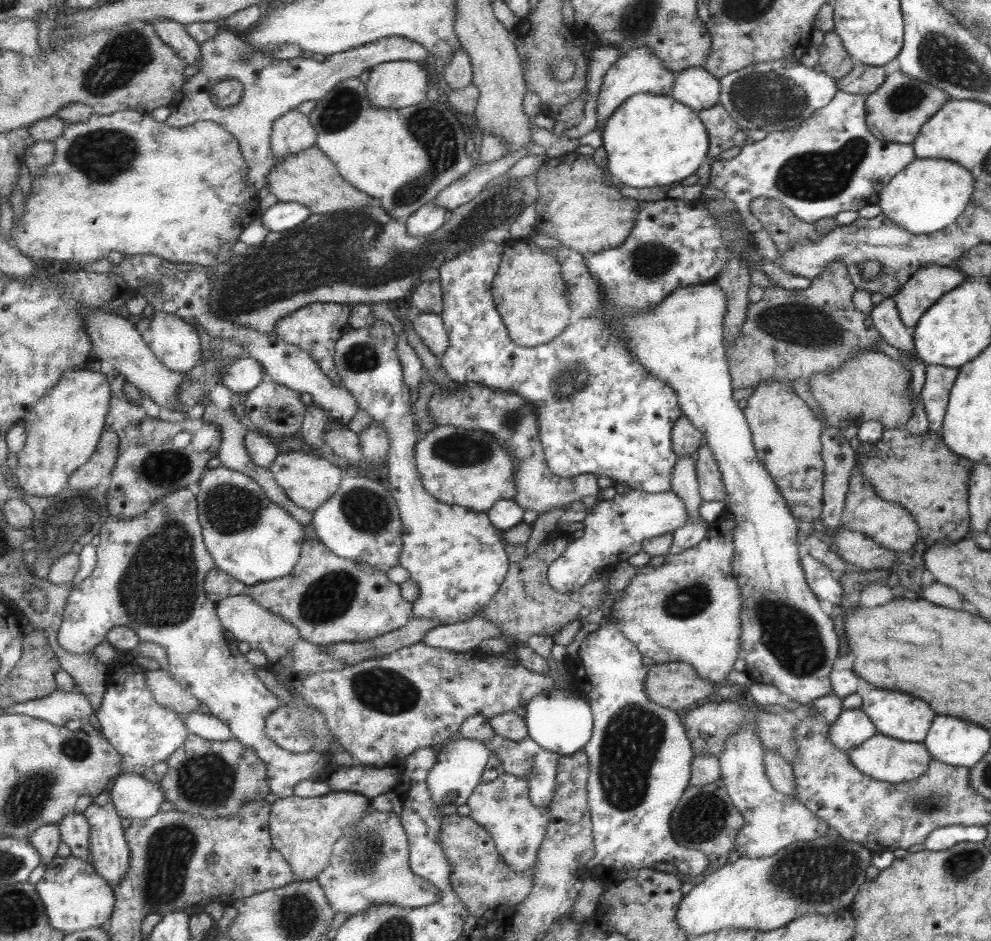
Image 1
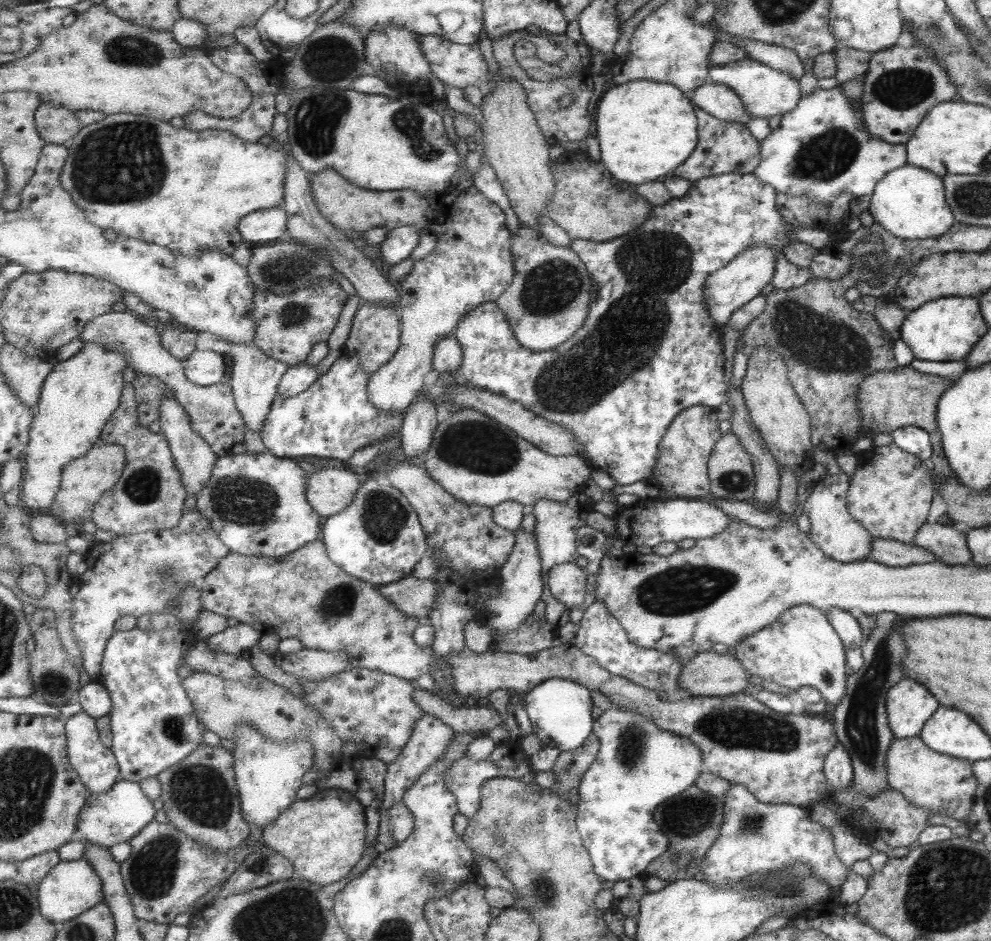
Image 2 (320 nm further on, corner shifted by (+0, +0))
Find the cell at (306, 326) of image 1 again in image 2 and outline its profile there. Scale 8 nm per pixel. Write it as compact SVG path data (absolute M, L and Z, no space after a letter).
M317 279L300 289L289 296L278 296L256 288L255 298L252 299L252 320L256 324L254 344L288 366L305 362L313 346L331 336L350 298L339 283L329 279Z

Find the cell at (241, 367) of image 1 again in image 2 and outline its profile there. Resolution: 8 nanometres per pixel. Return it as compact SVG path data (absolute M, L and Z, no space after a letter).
M196 350L185 361L187 378L199 386L211 386L228 381L230 361L227 356L209 350Z

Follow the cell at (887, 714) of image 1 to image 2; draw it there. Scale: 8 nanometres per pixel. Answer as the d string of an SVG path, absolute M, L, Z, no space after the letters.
M902 678L887 693L887 718L896 739L917 737L936 708L937 700L911 678Z

